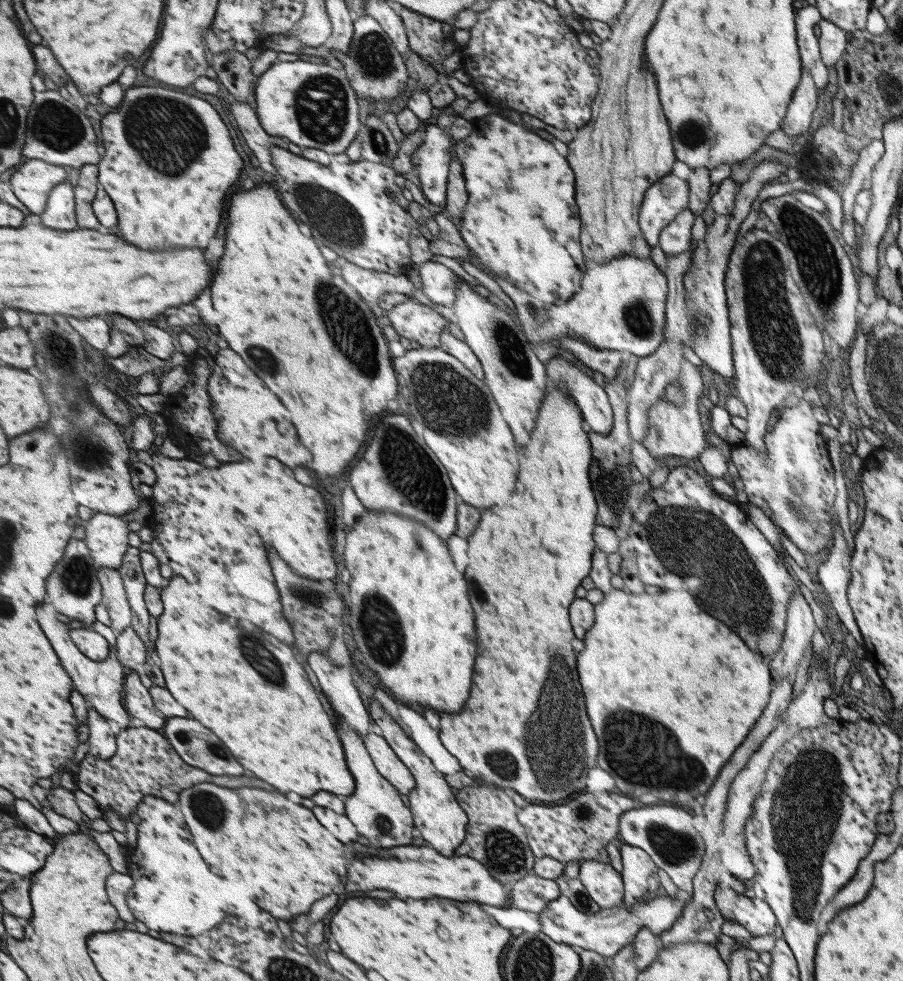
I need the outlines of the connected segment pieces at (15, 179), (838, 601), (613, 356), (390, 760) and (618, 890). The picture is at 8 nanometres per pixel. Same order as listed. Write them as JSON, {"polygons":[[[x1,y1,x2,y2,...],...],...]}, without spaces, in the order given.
{"polygons":[[[37,158,29,159,11,177,15,193,36,215,44,215,48,209,52,191,68,181,68,171,56,164]],[[837,521,830,554,827,560,821,563,822,566,818,567,813,578,821,585,822,593,831,602,842,625,854,636,860,646,864,646,863,635,856,624,852,607,846,595,850,581,852,581,852,572,850,572,850,556,852,554,850,546,846,543,844,532]],[[561,336,557,340,557,346,570,352,580,362,583,362,591,370,597,370,605,376,614,377,622,370,621,353,614,350,599,350,578,341,574,337]],[[372,732,364,734,363,739,378,772,392,786,395,786,400,794,408,796,416,786,415,778,410,770,408,770,408,767,390,748,386,739]],[[598,859,580,862,578,879,601,908,612,908,623,902,623,878,610,862,600,862]]]}

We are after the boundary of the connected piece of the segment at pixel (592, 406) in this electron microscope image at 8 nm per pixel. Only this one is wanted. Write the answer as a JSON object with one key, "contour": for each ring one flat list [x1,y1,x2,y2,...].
{"contour":[[564,357,550,359,547,369,554,386,567,391,578,403,590,428,598,434,608,434,613,425,613,408,603,387]]}

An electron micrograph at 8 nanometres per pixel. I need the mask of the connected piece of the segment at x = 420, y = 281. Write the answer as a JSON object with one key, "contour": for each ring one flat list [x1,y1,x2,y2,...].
{"contour":[[427,261,418,266,415,280,423,293,436,304,450,307,456,298,457,275,444,264]]}

